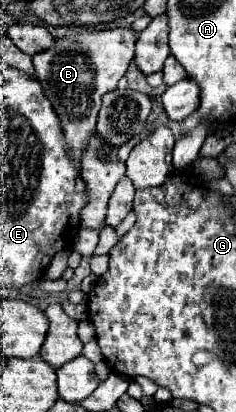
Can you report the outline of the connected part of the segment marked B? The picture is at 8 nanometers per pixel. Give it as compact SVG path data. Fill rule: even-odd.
M131 26L69 32L63 38L57 38L51 48L33 56L37 80L43 84L45 96L63 122L69 152L75 162L79 162L83 148L87 146L87 138L95 128L103 94L117 88L117 82L123 78L133 60L137 38L139 36Z

